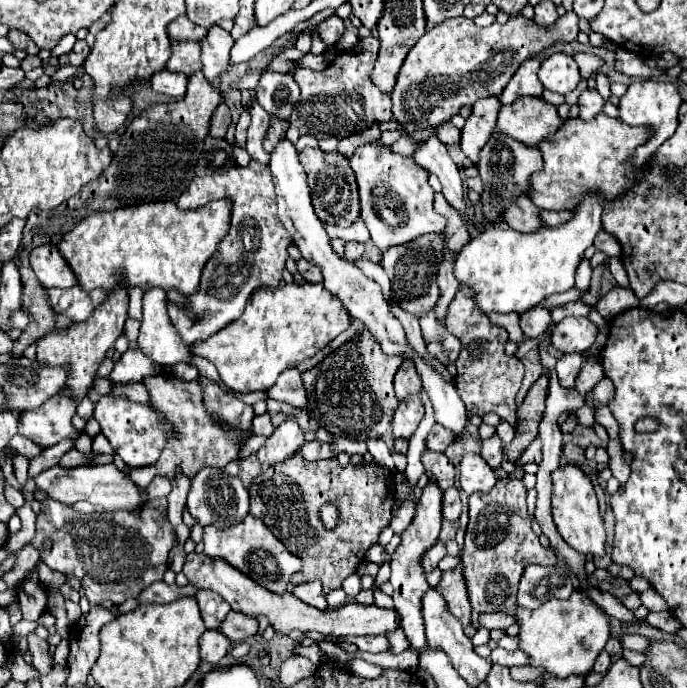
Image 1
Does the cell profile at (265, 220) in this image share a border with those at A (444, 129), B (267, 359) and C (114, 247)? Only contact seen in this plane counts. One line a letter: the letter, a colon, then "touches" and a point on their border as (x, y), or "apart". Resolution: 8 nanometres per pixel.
A: apart
B: touches (239, 316)
C: touches (219, 240)

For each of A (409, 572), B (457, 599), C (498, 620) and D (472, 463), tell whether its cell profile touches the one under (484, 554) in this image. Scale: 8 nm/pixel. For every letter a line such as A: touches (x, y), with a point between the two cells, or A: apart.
A: apart
B: touches (466, 585)
C: touches (498, 611)
D: touches (486, 491)

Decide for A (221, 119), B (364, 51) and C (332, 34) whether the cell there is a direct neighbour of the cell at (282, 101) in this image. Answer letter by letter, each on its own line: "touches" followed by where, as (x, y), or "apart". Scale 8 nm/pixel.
A: apart
B: touches (299, 93)
C: apart

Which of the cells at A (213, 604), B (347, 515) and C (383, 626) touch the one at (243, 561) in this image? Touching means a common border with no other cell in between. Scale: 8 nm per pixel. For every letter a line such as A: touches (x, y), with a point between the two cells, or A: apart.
A: apart
B: touches (280, 541)
C: touches (243, 573)

